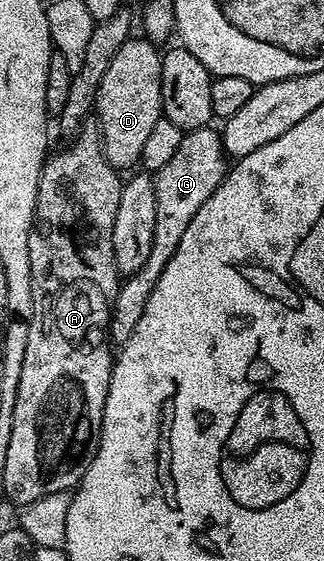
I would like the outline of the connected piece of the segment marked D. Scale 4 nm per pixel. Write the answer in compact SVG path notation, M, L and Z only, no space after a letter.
M131 38L119 46L103 82L95 105L95 120L101 134L101 147L109 165L118 170L136 165L143 154L143 145L161 114L161 58L158 45L152 40Z

